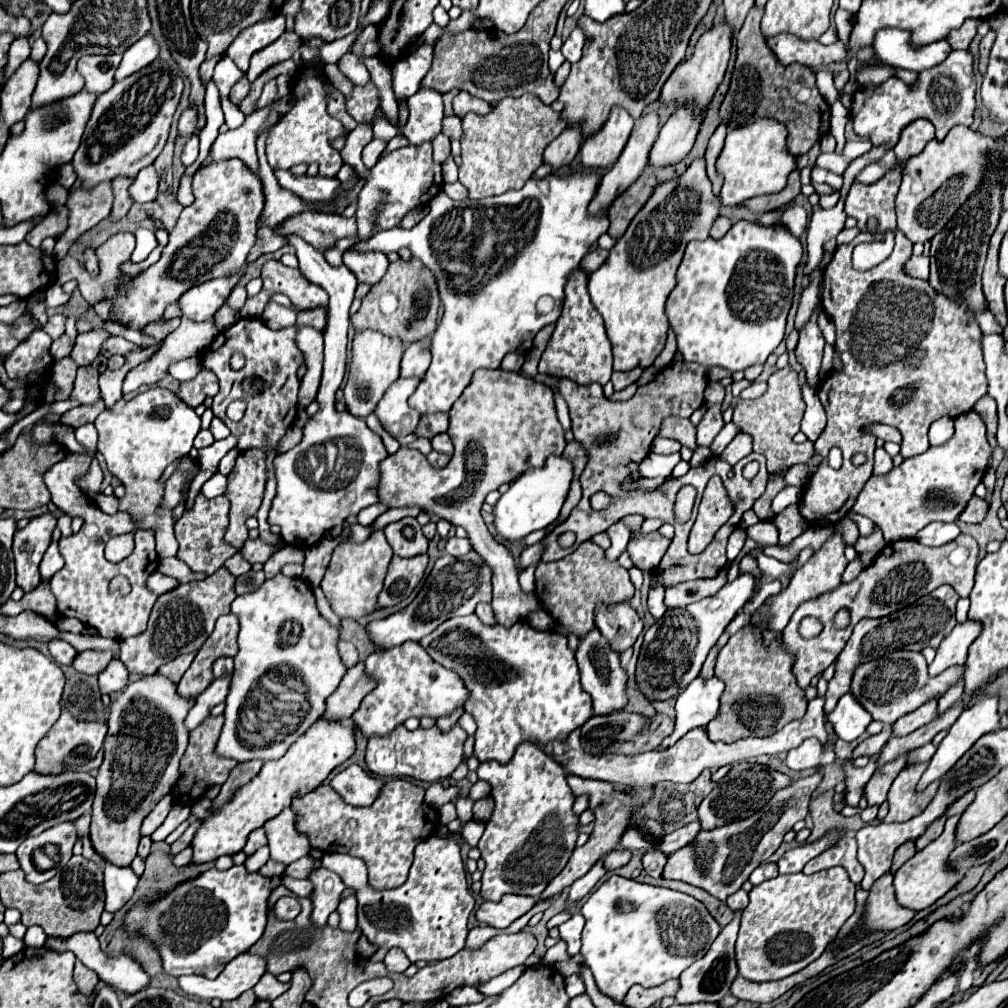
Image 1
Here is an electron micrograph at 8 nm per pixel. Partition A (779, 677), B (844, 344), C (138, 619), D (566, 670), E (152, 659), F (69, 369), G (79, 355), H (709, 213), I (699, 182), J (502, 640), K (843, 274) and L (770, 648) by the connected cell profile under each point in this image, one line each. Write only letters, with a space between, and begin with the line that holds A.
A L
B K
C
D J
E
F
G
H I

